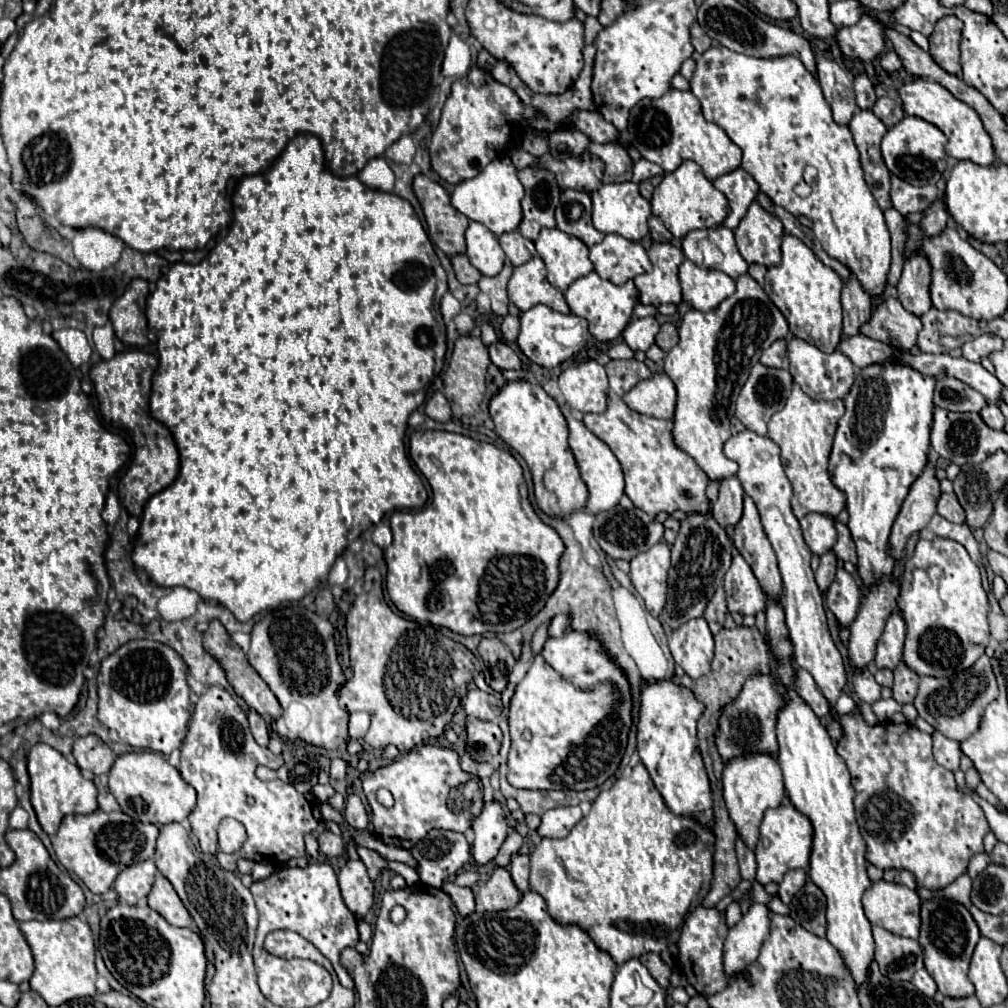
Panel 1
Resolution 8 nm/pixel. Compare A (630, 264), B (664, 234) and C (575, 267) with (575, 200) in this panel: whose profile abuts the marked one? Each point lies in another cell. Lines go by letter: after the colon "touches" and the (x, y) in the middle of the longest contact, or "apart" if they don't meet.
A: touches (597, 242)
B: apart
C: touches (573, 235)

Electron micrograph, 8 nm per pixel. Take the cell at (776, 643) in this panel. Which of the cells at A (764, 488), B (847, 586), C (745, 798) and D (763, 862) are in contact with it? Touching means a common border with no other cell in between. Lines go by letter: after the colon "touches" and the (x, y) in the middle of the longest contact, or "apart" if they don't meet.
A: touches (788, 633)
B: apart
C: touches (781, 773)
D: touches (813, 830)

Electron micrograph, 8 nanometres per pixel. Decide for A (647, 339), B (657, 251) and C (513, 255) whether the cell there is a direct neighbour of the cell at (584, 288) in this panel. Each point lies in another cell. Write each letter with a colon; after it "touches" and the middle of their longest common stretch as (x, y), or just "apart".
A: touches (624, 329)
B: touches (637, 290)
C: apart

